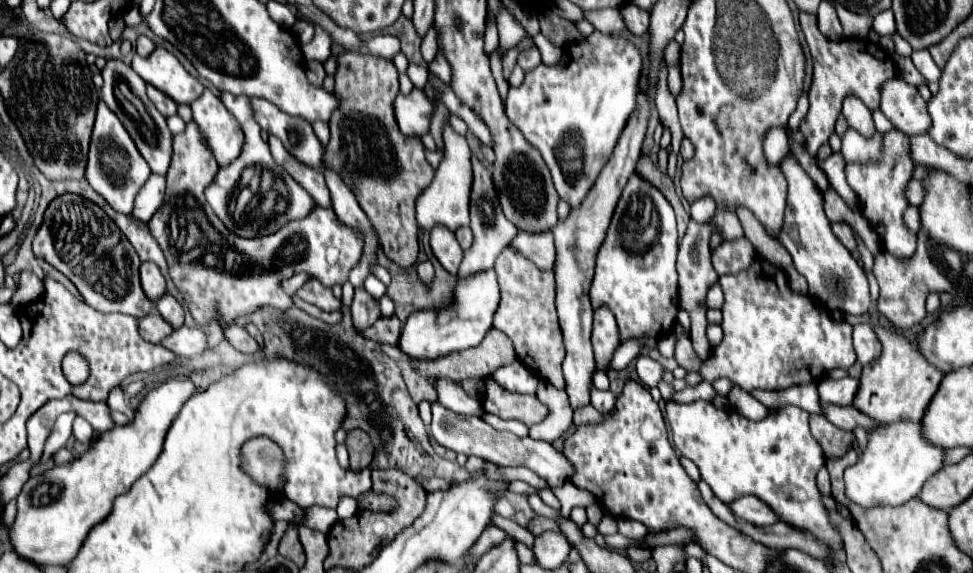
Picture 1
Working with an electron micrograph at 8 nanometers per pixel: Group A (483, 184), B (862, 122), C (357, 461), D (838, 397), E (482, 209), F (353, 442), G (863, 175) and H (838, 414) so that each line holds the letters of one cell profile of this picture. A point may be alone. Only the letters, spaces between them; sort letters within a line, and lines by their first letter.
A E
B
C F
D
G
H

